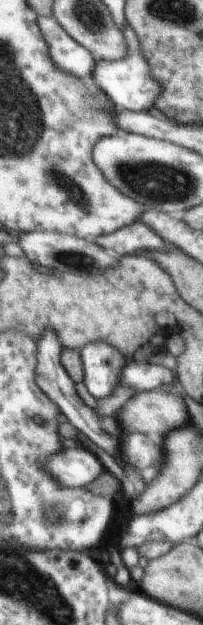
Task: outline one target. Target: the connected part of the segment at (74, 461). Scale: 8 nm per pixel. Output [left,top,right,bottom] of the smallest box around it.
[46,447,104,488]

